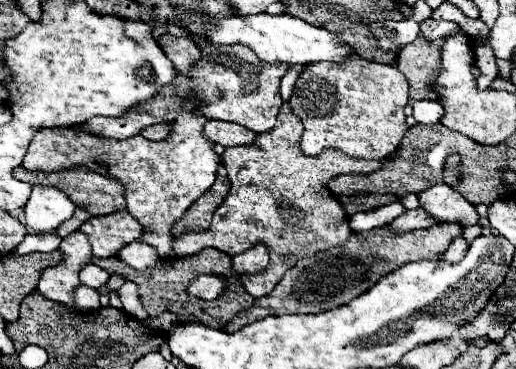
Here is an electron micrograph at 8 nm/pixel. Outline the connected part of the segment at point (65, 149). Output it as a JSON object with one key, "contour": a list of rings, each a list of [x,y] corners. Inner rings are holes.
{"contour":[[[190,90],[180,106],[180,114],[168,140],[152,142],[144,140],[142,136],[134,136],[128,140],[112,140],[98,138],[90,132],[82,132],[76,128],[46,128],[38,132],[30,142],[22,166],[26,166],[26,170],[56,172],[82,164],[102,176],[118,178],[126,188],[126,210],[144,226],[140,242],[156,248],[160,258],[172,258],[172,226],[214,184],[216,166],[220,164],[220,156],[202,136],[204,122],[208,122],[208,118],[198,112],[196,92]]]}

